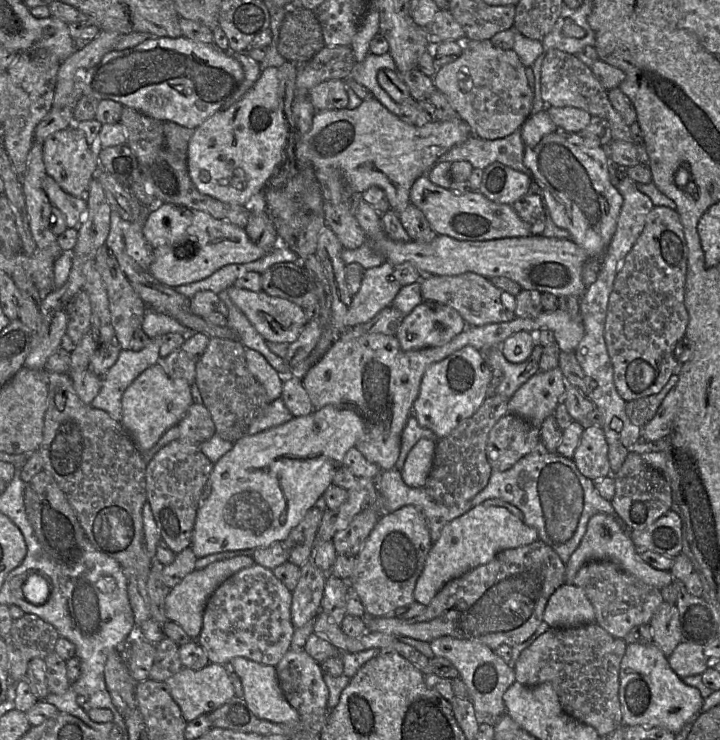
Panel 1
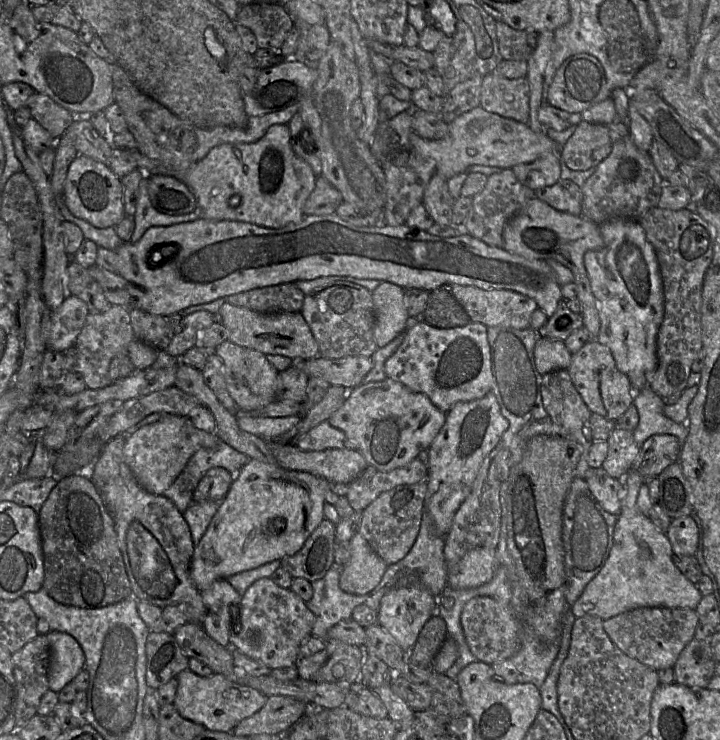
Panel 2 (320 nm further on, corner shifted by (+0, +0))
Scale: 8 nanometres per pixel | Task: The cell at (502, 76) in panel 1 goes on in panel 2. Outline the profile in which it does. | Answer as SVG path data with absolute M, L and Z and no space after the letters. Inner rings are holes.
M492 72L483 76L480 107L499 116L528 124L530 84L528 79L508 79Z

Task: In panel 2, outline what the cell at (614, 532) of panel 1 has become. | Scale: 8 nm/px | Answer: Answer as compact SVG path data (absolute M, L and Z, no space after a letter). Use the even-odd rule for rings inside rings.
M630 469L622 479L621 510L613 534L613 545L602 569L585 586L579 598L569 607L575 617L594 615L603 620L641 607L689 608L695 610L703 595L673 562L673 550L666 534L661 532L637 506L643 477Z

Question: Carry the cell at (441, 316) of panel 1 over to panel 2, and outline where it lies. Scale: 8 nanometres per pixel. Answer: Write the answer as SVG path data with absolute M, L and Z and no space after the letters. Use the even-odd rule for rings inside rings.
M419 320L409 330L393 355L384 364L388 378L408 389L425 394L441 411L447 413L453 405L480 399L492 392L491 353L487 339L487 327L470 322L463 327L440 329Z

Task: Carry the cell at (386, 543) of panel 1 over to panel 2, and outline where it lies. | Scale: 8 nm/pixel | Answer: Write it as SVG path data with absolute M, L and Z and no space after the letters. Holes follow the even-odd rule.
M422 585L393 587L384 594L380 601L380 606L377 611L377 624L387 631L407 654L414 646L424 624L432 615L437 615L437 597L434 596L426 587Z

